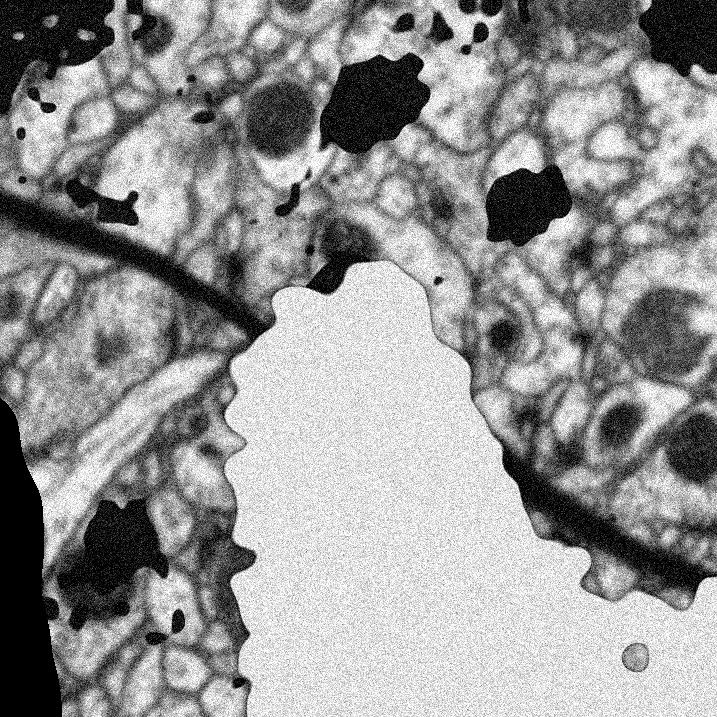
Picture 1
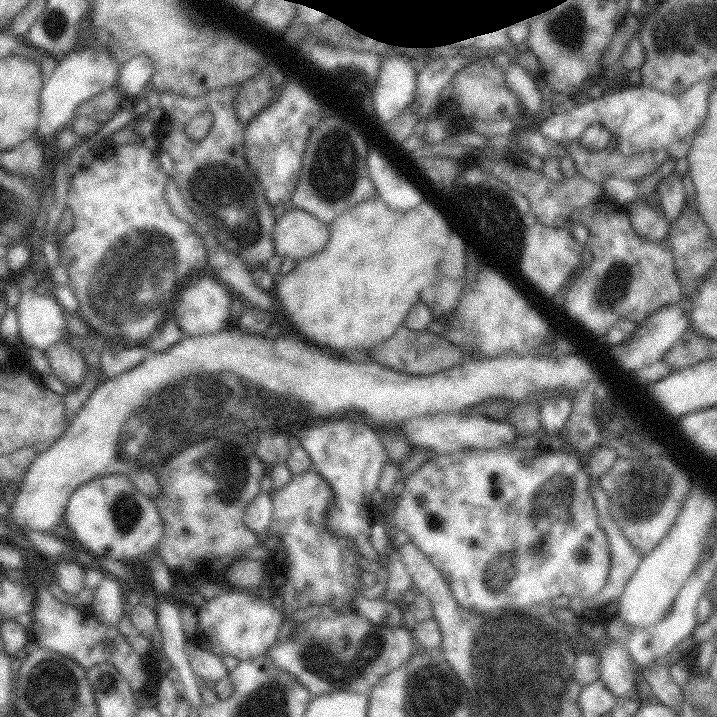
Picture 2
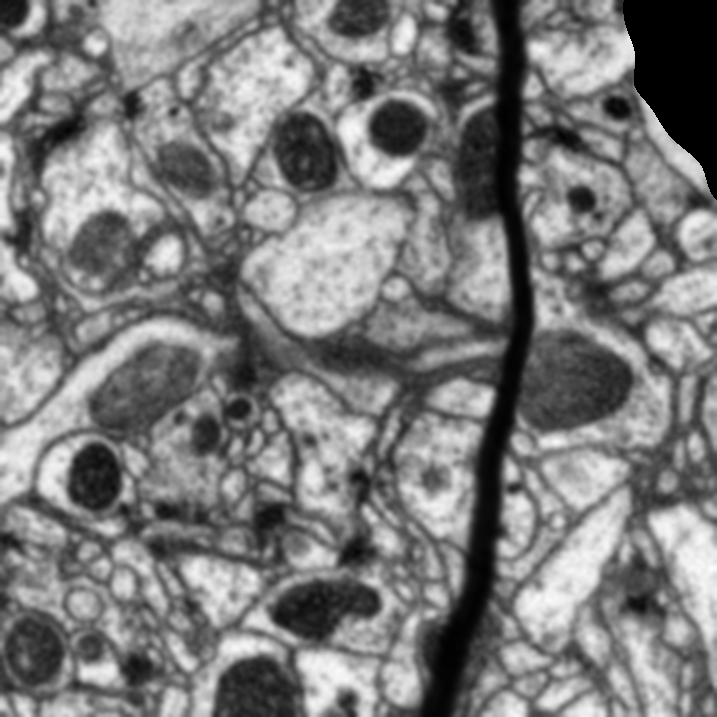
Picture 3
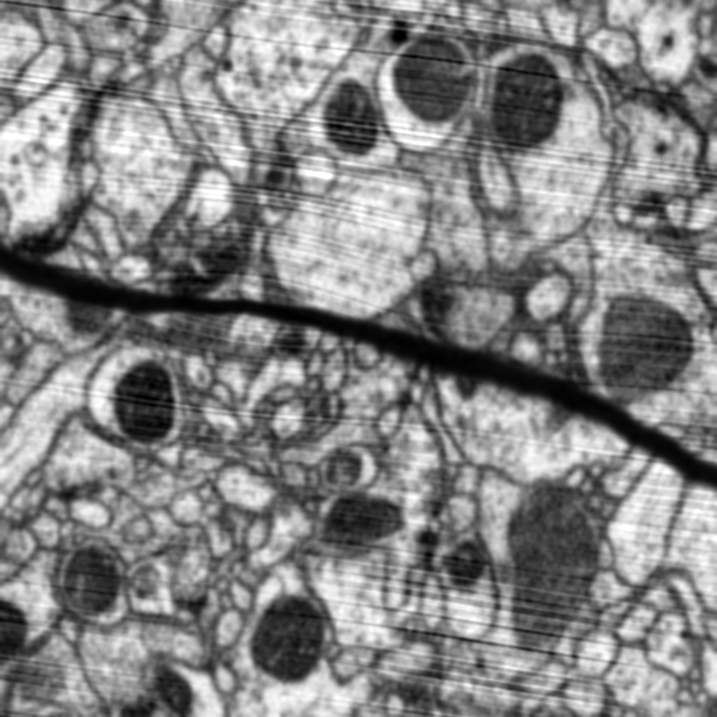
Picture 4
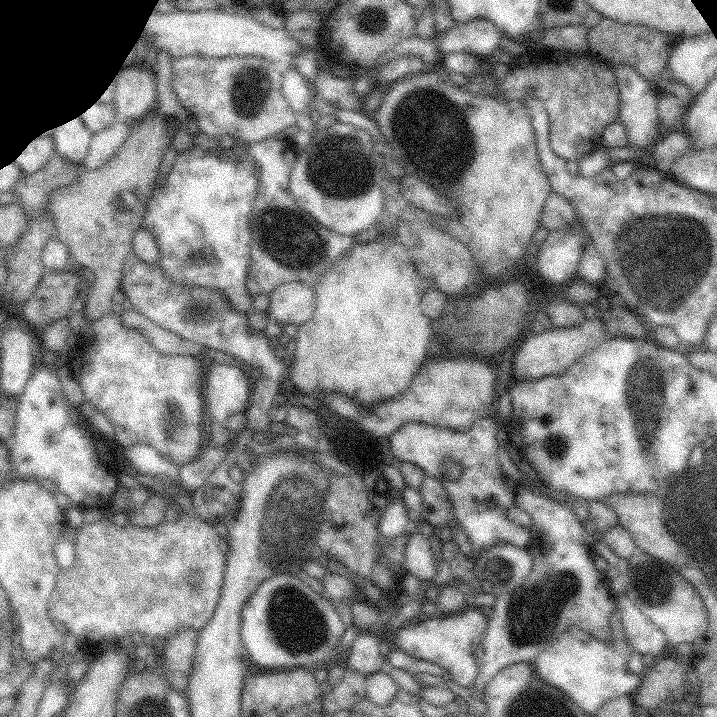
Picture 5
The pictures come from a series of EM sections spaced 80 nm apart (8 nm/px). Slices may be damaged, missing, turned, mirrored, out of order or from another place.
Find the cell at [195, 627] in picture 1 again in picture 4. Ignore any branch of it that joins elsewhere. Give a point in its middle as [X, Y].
[638, 528]

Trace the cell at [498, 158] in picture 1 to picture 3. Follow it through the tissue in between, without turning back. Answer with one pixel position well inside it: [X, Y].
[165, 256]

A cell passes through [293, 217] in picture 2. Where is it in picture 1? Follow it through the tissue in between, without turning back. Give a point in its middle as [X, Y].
[397, 197]

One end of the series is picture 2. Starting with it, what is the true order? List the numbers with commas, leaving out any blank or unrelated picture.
2, 3, 5, 4, 1

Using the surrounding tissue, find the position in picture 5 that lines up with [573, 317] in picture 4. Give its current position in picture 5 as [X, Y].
[587, 265]

